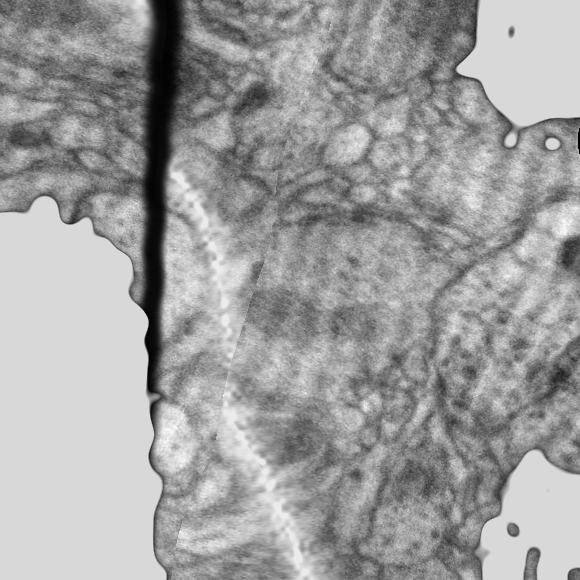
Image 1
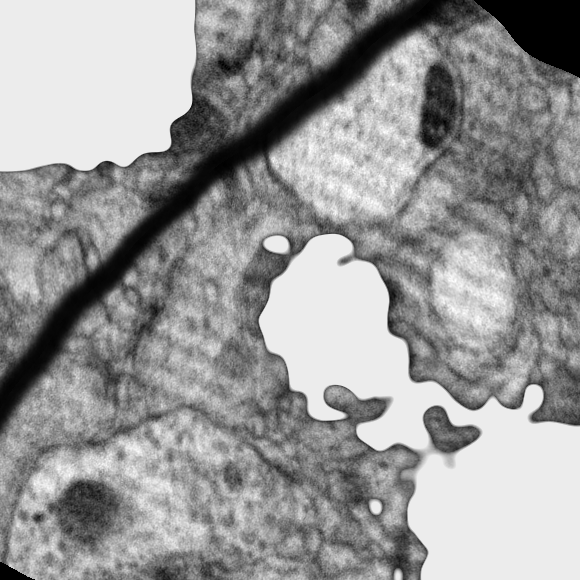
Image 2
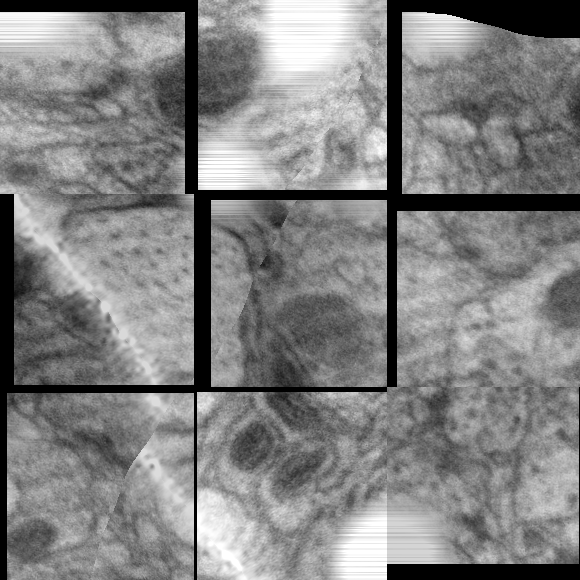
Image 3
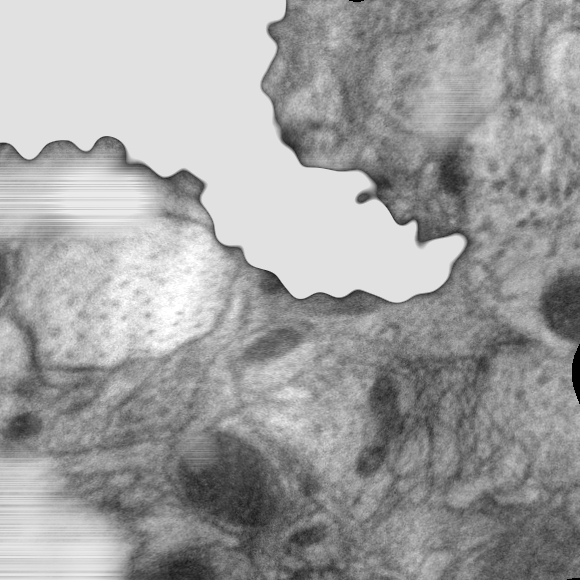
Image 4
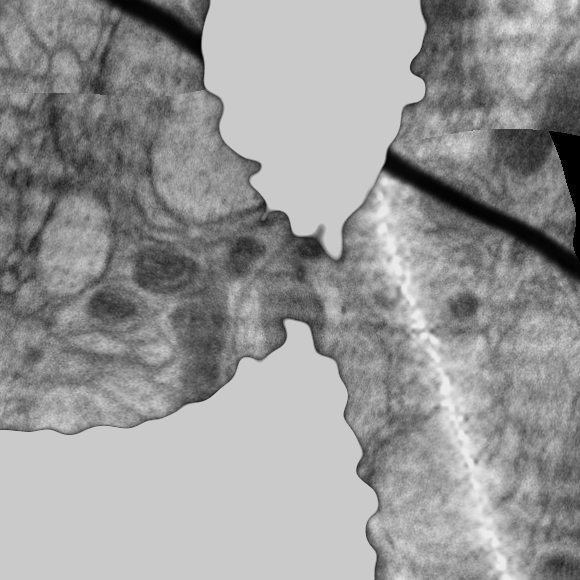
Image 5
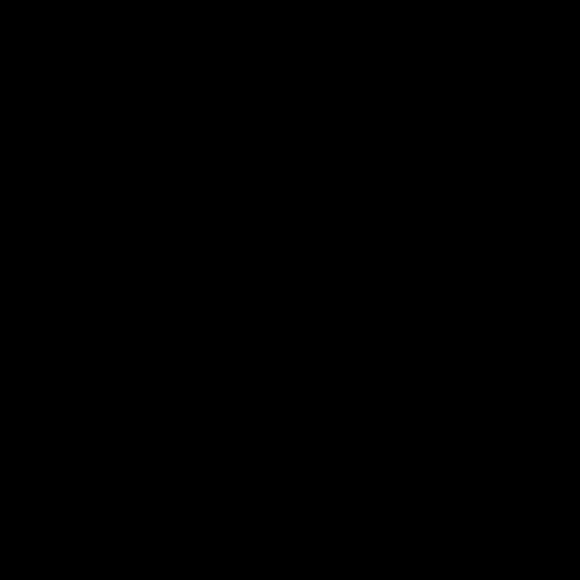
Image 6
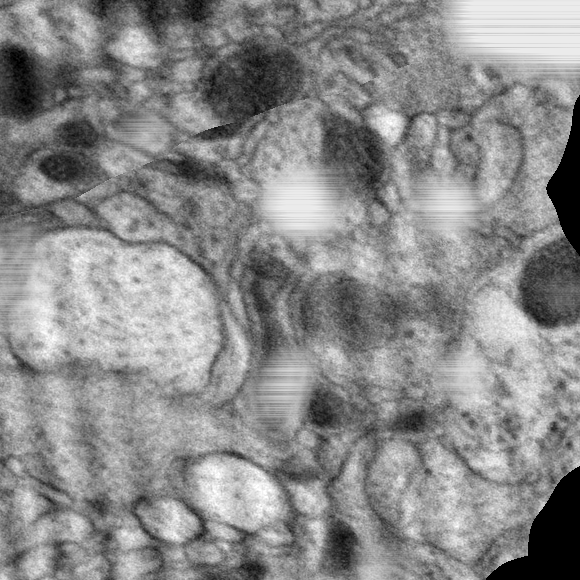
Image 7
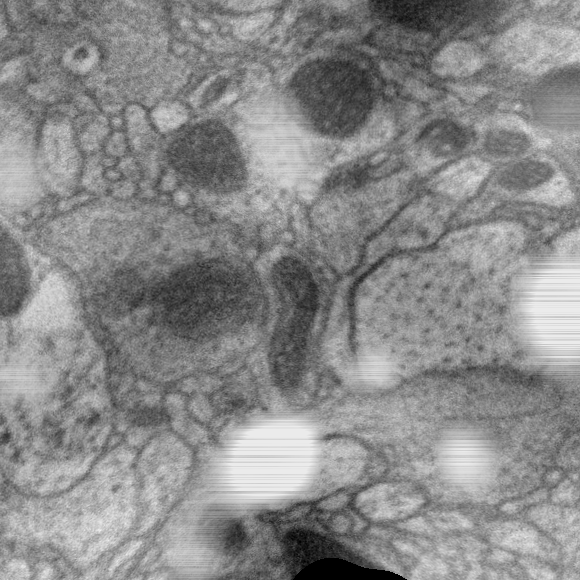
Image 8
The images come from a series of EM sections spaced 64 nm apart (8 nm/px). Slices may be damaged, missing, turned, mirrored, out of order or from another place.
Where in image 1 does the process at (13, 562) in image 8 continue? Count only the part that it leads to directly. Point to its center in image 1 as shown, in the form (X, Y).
(489, 479)

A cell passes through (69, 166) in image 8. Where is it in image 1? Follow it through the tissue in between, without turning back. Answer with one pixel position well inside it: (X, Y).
(475, 102)

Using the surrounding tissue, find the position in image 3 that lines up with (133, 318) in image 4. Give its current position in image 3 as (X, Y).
(170, 251)

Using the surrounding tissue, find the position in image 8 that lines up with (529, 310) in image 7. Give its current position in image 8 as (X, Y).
(24, 295)

